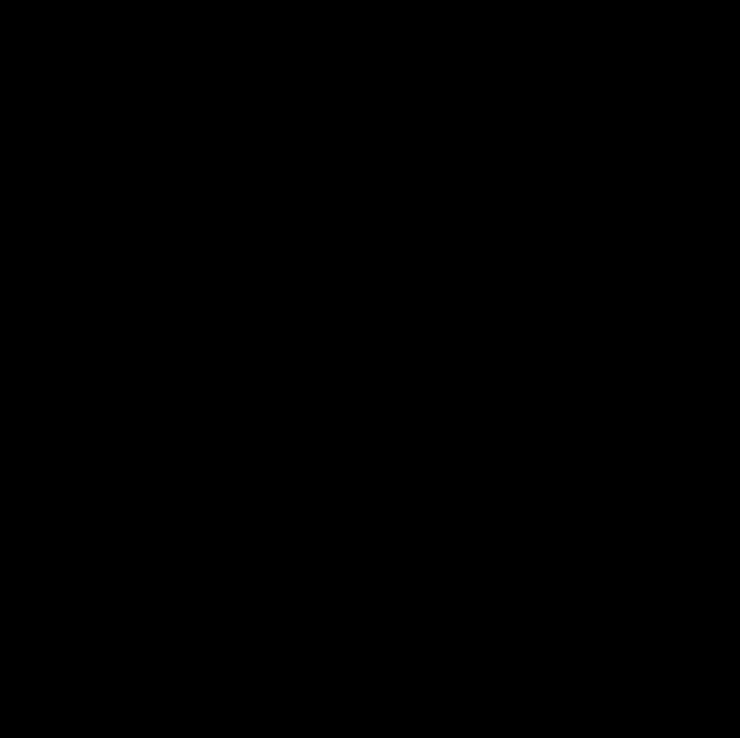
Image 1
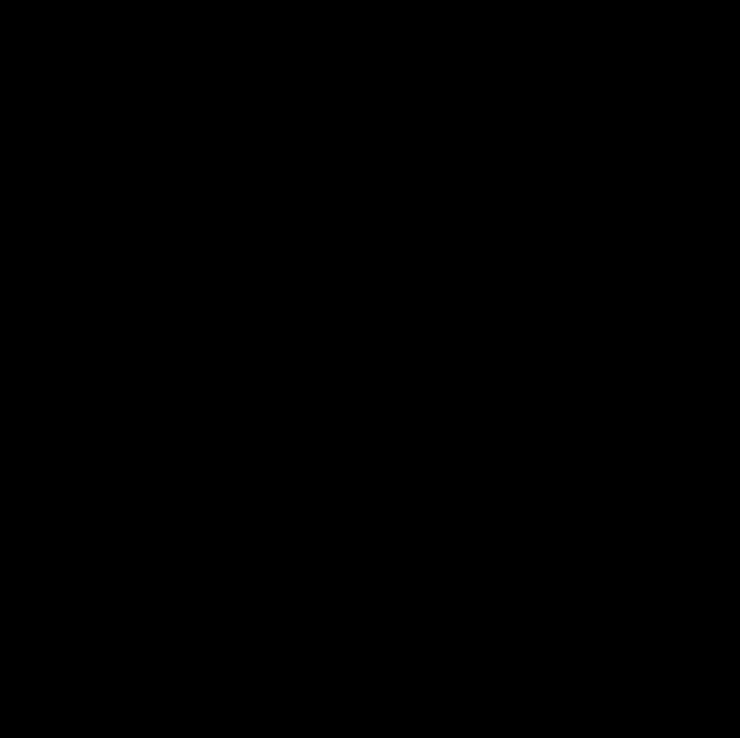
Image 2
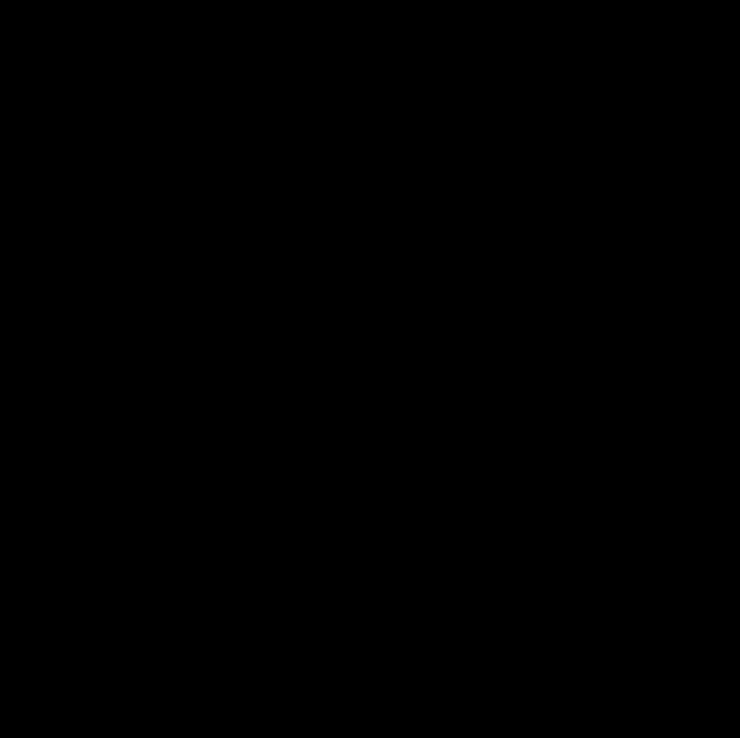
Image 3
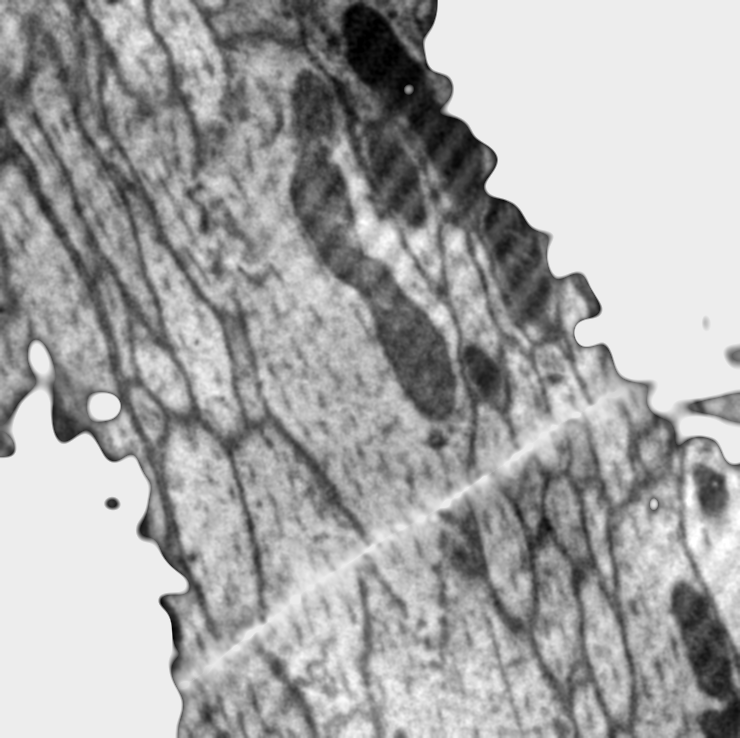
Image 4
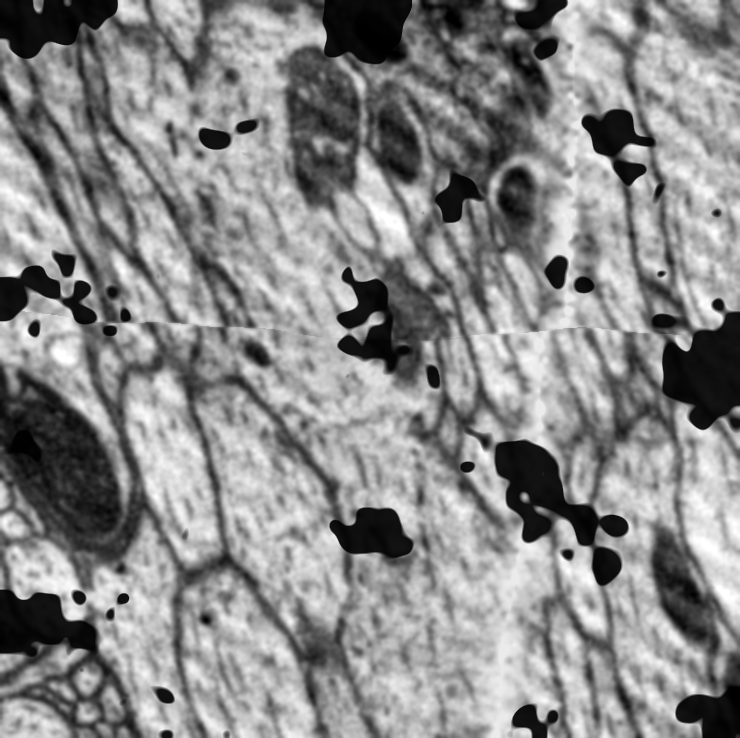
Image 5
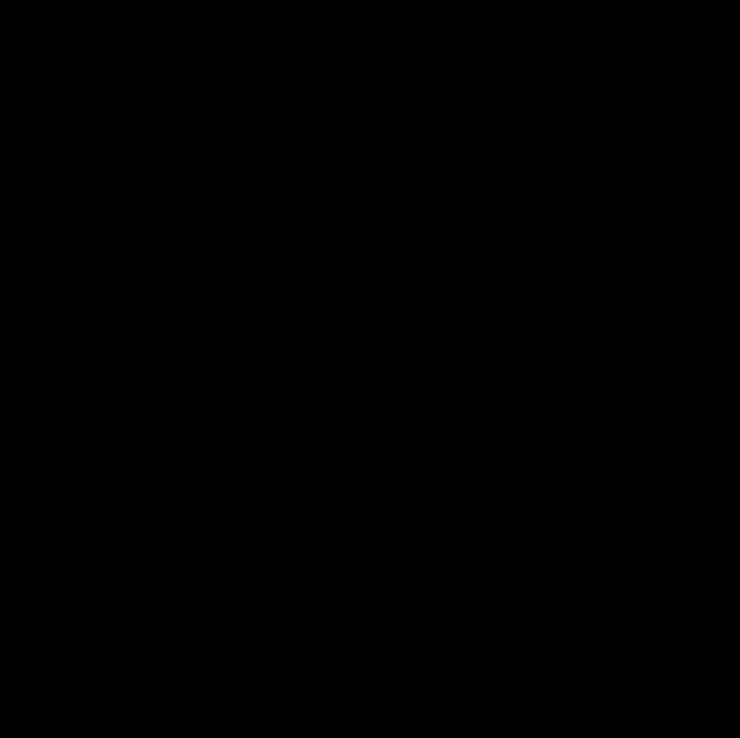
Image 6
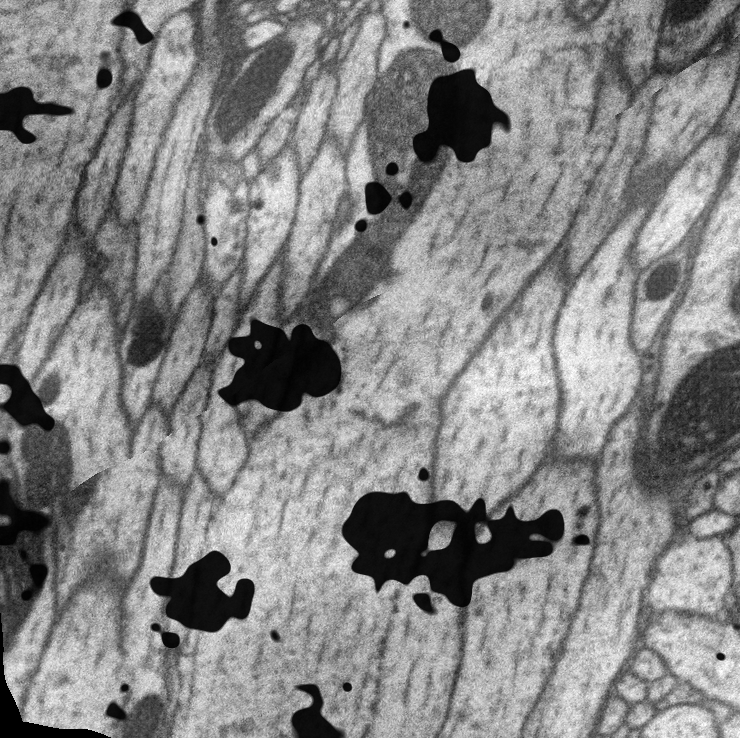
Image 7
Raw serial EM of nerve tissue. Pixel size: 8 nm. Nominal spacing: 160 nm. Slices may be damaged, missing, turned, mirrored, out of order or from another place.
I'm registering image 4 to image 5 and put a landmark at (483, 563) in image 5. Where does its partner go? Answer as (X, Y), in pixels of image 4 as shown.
(486, 581)

